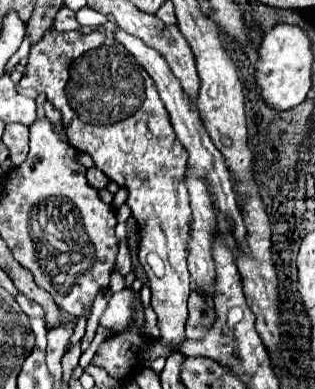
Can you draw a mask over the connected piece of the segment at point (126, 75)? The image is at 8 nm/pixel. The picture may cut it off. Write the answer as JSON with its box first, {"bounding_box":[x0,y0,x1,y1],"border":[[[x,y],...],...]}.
{"bounding_box":[21,31,191,345],"border":[[[49,31],[41,43],[31,47],[27,75],[21,79],[21,87],[33,87],[43,91],[47,99],[63,113],[67,125],[69,143],[93,157],[95,167],[101,169],[111,181],[129,189],[127,205],[133,209],[137,227],[141,233],[139,261],[147,271],[151,287],[151,307],[159,317],[161,341],[179,345],[185,339],[187,321],[187,299],[191,293],[191,275],[187,271],[187,237],[189,237],[189,195],[183,183],[187,171],[187,153],[177,141],[169,115],[157,97],[157,89],[151,77],[133,61],[133,55],[113,41],[111,35],[93,31],[81,35],[79,31],[57,33]]]}

